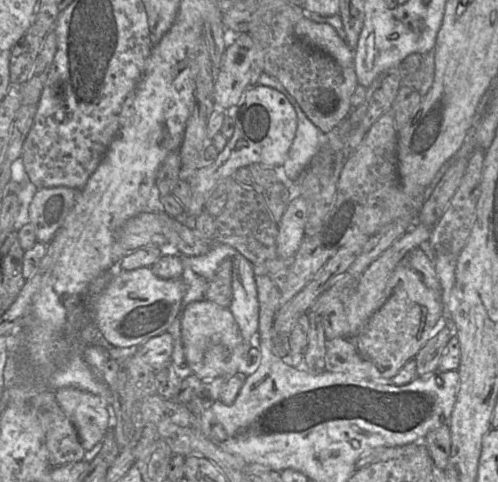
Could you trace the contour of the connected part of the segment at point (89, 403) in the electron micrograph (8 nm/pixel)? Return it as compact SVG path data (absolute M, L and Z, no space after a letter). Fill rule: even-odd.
M65 387L56 390L55 397L75 426L86 451L102 441L109 429L109 412L98 396L77 388Z

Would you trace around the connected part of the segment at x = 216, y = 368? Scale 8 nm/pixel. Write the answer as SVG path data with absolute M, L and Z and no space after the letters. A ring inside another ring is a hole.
M205 299L191 302L182 312L180 328L186 362L202 382L216 377L230 377L238 372L244 358L243 338L228 308Z

